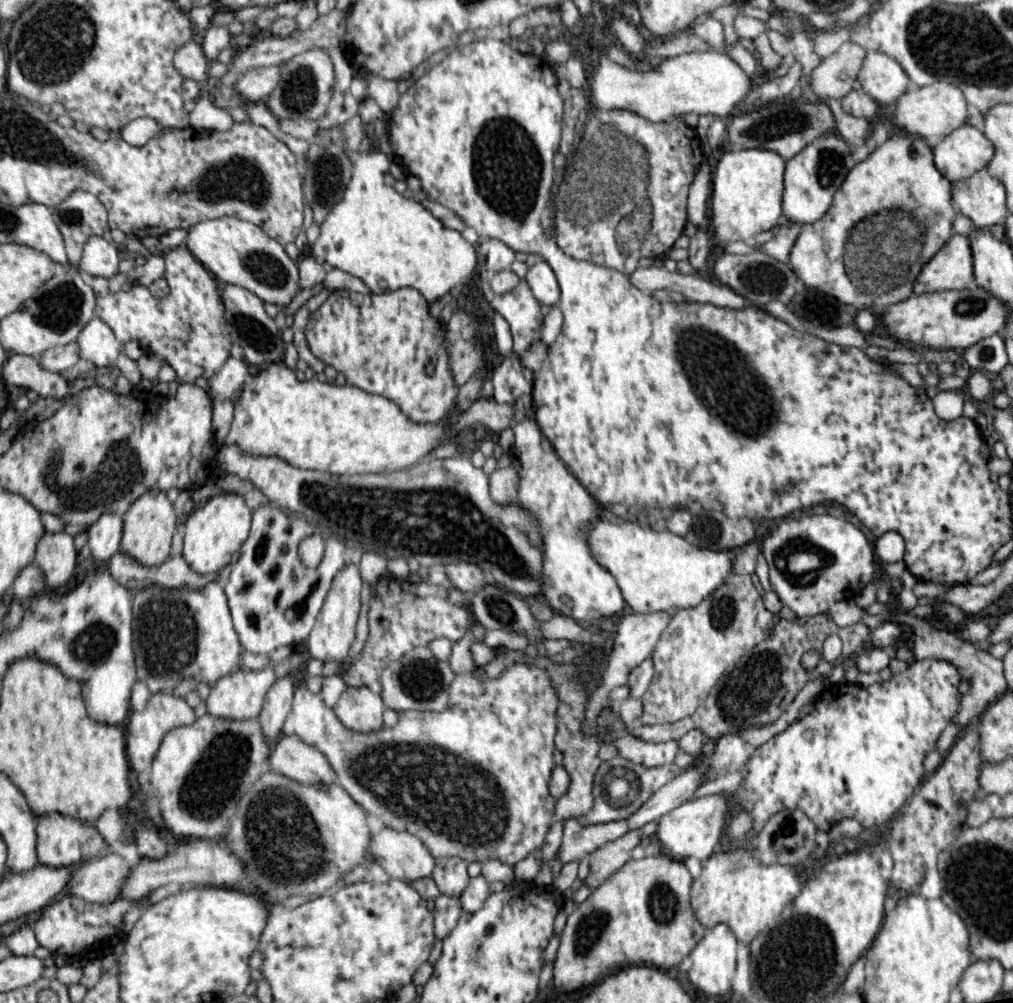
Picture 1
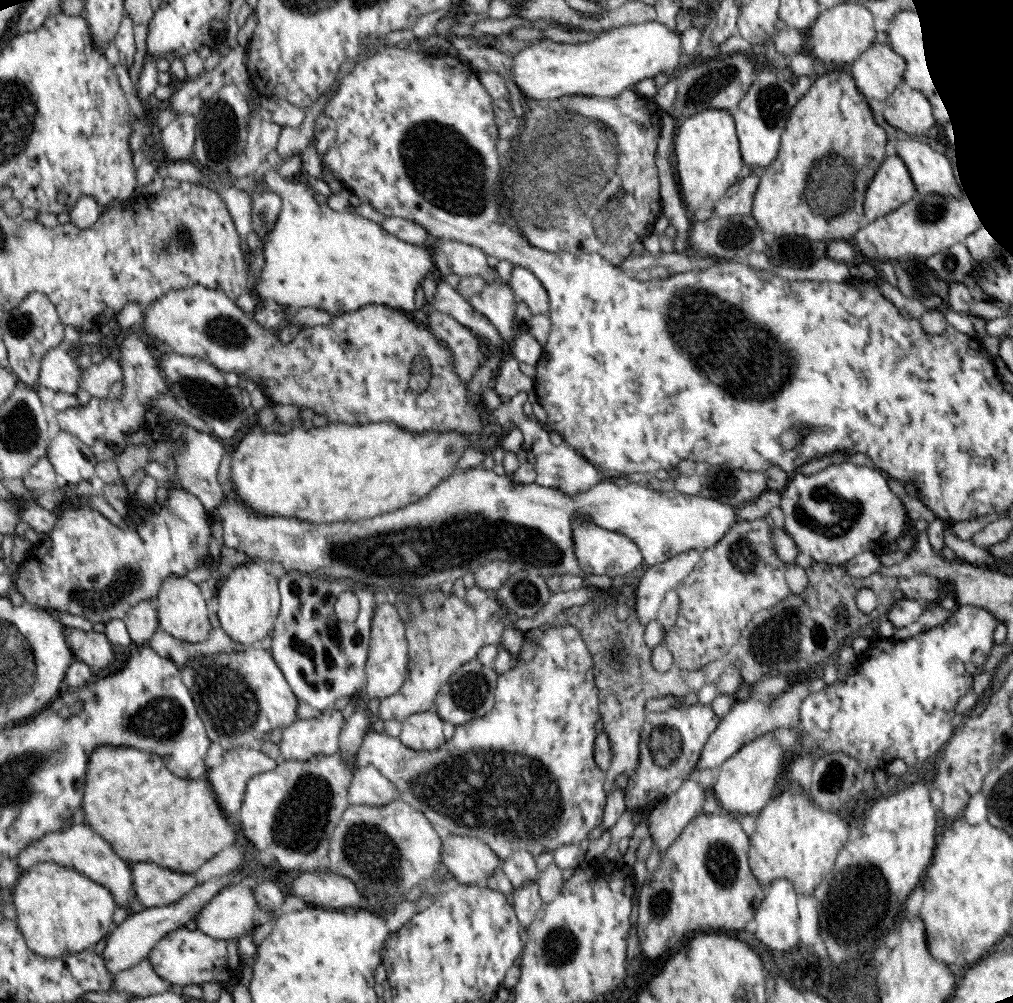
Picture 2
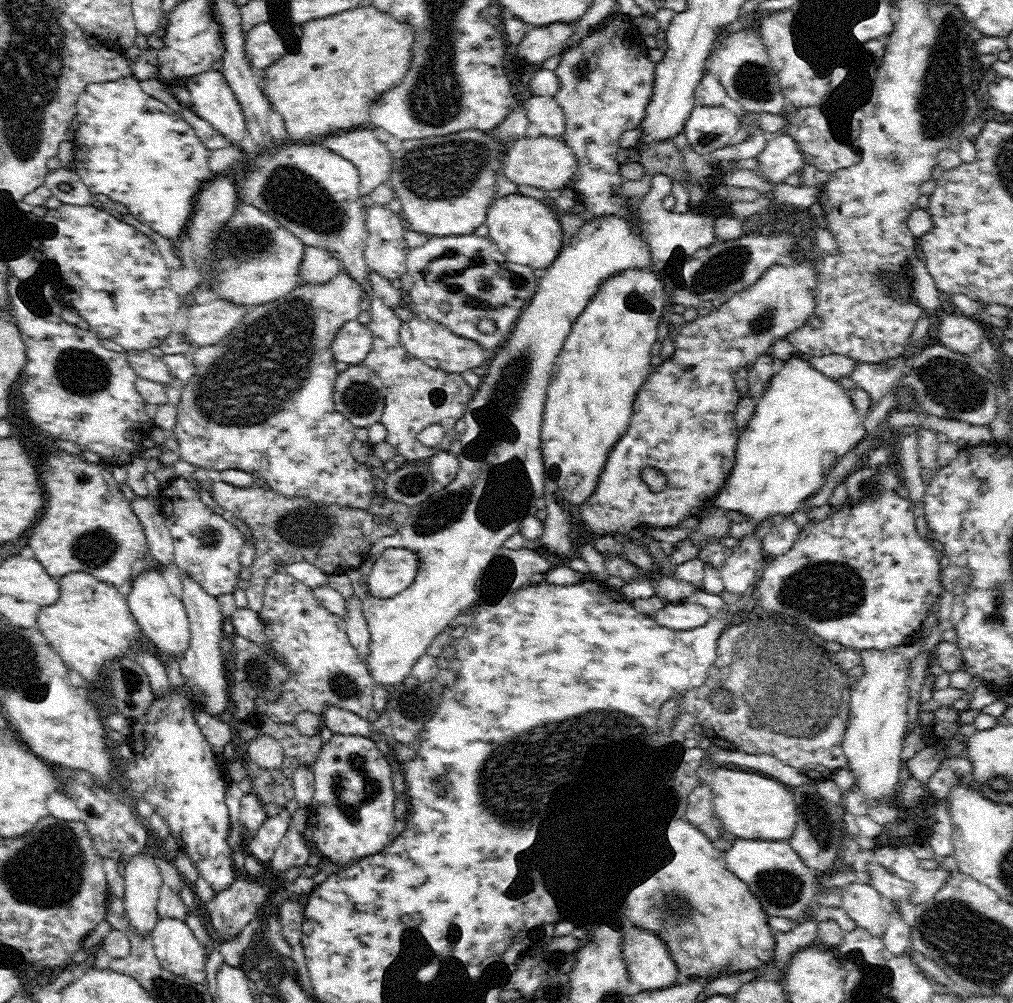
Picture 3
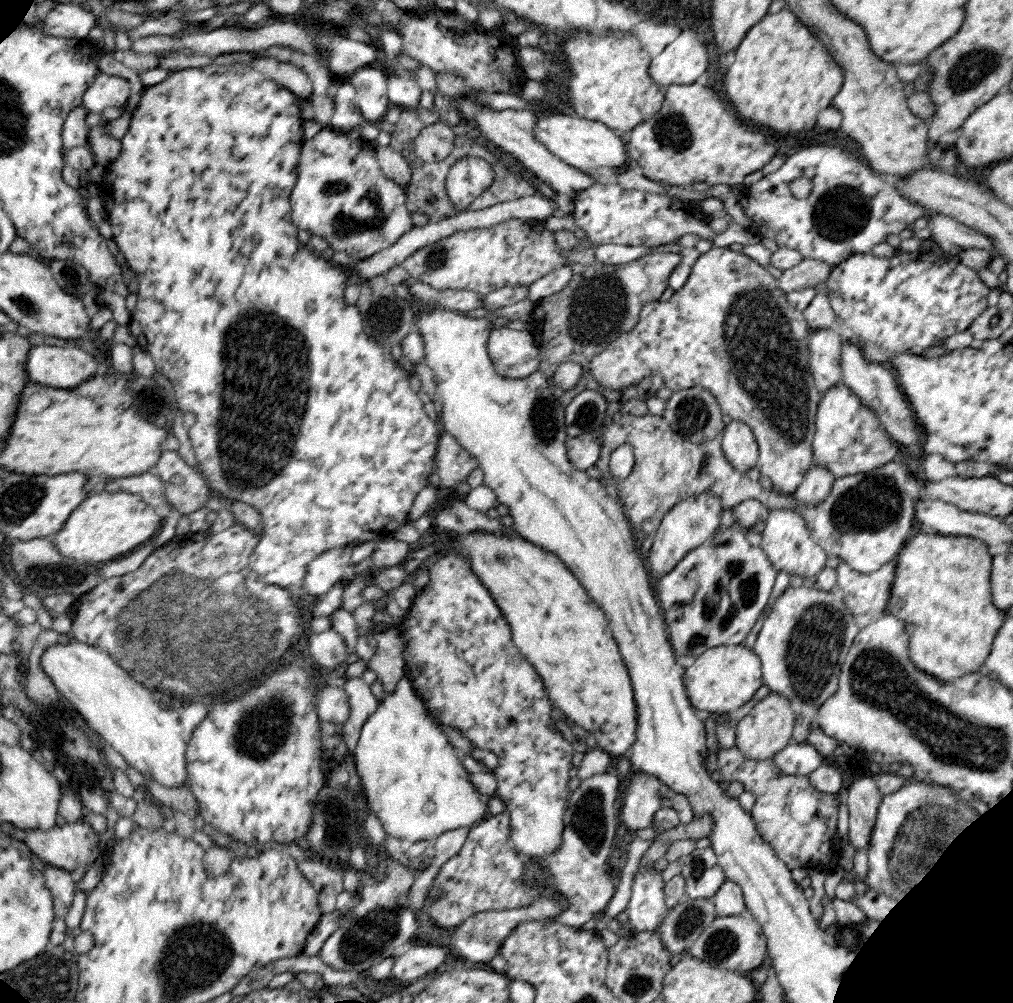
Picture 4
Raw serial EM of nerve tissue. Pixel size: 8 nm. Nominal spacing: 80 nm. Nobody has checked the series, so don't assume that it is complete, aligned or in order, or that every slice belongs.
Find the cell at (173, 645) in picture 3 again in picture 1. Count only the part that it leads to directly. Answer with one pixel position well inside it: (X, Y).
(691, 829)

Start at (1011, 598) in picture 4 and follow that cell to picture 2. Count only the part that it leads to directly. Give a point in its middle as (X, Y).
(160, 885)

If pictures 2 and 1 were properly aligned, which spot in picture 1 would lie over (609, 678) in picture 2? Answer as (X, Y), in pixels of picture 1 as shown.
(572, 719)

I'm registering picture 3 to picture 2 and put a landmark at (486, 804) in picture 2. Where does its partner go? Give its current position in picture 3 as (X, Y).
(250, 366)

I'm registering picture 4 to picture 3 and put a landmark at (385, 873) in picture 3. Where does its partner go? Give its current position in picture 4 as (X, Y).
(265, 194)

